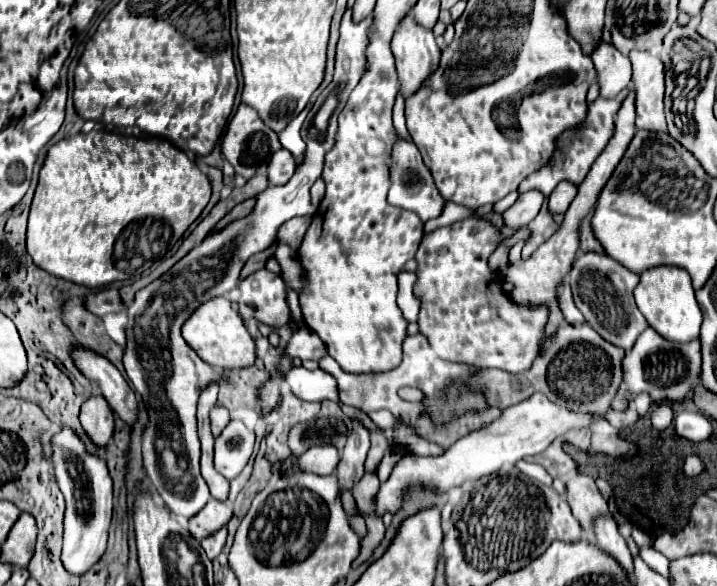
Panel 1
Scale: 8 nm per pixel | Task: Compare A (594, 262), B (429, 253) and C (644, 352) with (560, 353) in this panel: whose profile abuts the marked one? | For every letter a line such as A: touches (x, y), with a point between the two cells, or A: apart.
A: touches (603, 337)
B: touches (517, 373)
C: touches (618, 388)

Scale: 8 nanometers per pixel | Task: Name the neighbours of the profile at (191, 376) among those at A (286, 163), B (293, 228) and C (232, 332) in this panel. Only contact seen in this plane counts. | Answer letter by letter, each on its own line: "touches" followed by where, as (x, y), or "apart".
A: touches (288, 180)
B: touches (288, 220)
C: touches (187, 341)

